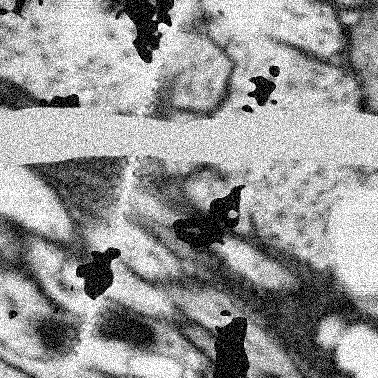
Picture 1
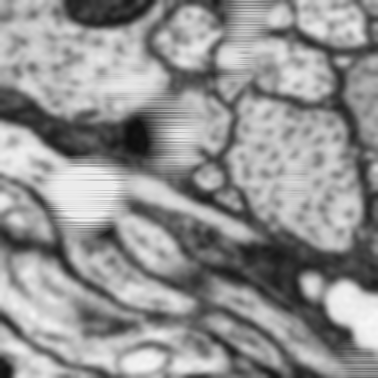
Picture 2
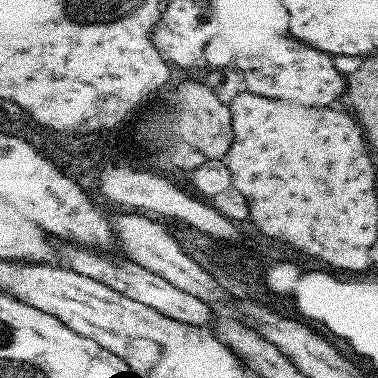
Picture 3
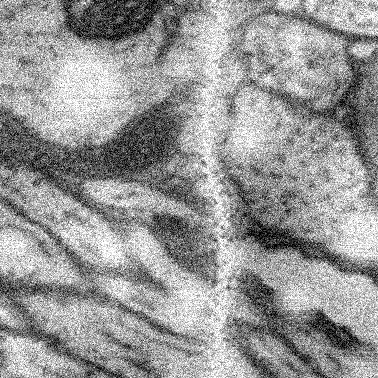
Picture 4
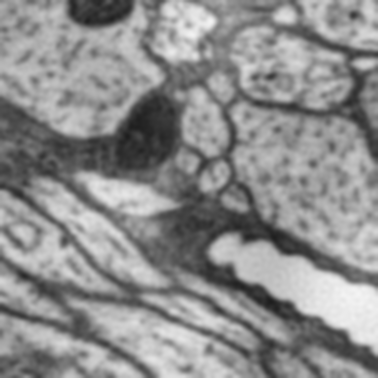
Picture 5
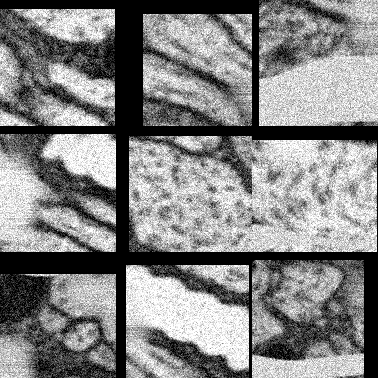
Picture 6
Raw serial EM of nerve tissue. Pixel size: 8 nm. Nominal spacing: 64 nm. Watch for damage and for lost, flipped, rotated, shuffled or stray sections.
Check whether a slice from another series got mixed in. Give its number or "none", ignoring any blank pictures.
none

